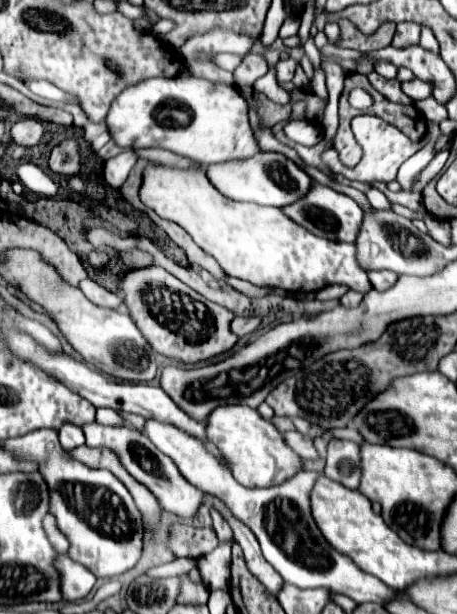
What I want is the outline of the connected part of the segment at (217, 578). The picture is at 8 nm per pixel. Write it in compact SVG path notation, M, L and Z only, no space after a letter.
M219 543L219 547L199 559L199 571L203 577L203 585L213 589L227 589L229 585L229 561L231 561L231 545Z

